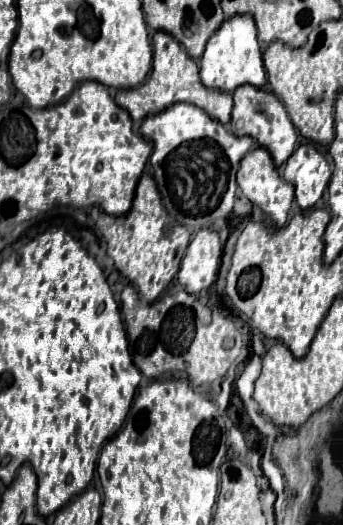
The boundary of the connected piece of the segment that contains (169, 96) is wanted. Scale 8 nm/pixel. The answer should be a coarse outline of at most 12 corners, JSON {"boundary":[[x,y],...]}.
{"boundary":[[154,33],[148,81],[116,93],[140,123],[172,103],[196,105],[222,125],[232,95],[202,85],[196,61]]}

